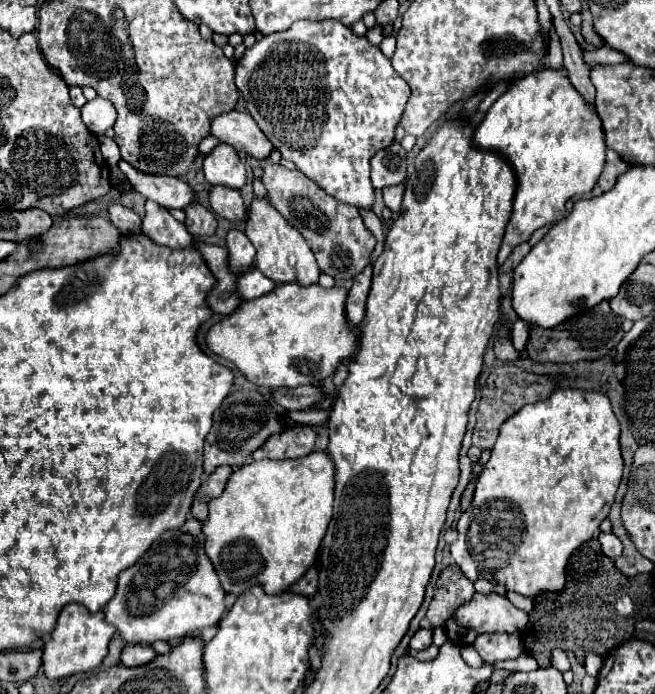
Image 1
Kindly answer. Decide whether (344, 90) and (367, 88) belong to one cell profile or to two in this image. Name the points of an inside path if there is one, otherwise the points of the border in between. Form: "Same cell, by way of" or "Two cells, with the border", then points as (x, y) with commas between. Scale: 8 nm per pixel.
Same cell, by way of (356, 97)

